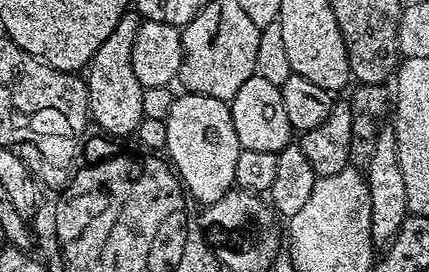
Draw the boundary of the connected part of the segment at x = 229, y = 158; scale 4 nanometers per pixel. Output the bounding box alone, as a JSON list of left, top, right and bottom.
[165,92,240,206]

